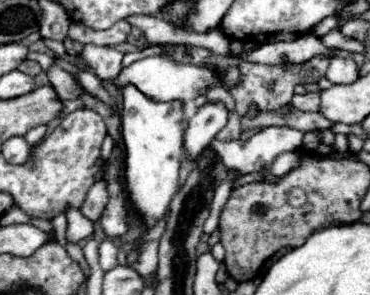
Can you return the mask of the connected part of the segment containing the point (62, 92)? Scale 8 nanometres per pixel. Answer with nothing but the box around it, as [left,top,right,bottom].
[47,66,83,100]

